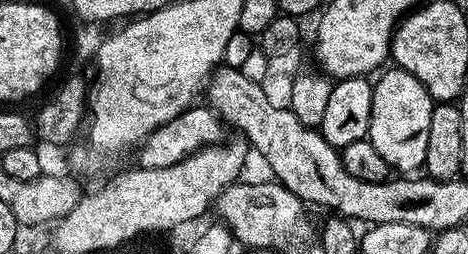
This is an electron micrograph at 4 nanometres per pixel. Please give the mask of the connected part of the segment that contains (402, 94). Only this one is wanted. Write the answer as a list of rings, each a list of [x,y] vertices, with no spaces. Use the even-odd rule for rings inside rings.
[[[388,67],[383,77],[373,84],[373,114],[369,118],[367,139],[385,158],[388,169],[399,174],[415,174],[423,168],[425,146],[429,142],[429,118],[433,101],[431,95],[403,68]],[[388,71],[388,72],[387,72]],[[387,72],[387,73],[386,73]]]

